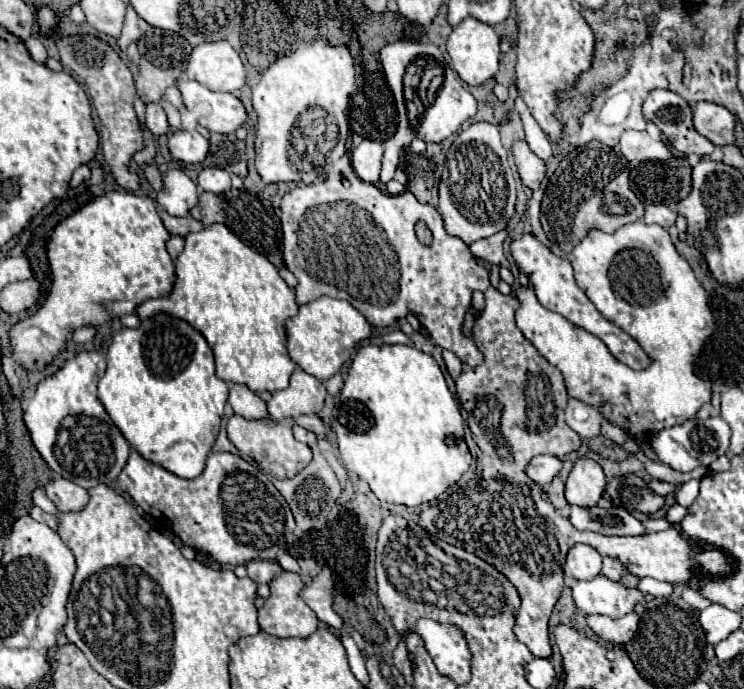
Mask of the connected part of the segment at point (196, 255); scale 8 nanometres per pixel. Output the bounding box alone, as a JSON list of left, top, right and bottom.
[135,225,299,391]

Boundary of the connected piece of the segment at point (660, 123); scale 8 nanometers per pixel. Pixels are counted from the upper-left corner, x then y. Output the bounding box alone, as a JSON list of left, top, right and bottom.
[643,89,715,155]

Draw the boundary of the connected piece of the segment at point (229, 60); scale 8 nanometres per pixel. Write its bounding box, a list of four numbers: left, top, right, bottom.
[187,41,245,93]

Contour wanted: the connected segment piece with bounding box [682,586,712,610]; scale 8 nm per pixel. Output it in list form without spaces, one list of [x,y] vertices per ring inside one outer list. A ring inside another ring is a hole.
[[[686,586],[682,593],[682,599],[688,603],[693,609],[703,610],[712,602],[702,597],[697,591]]]

